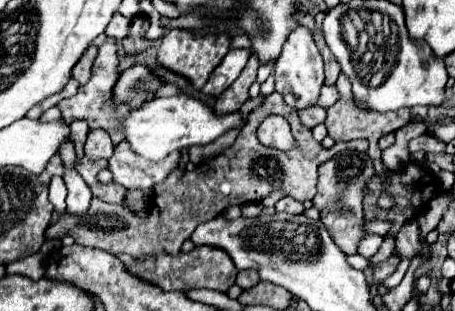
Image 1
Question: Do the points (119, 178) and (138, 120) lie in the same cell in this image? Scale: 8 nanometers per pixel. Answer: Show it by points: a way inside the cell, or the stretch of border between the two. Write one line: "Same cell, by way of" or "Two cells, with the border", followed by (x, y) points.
Two cells, with the border (125, 139), (130, 143), (131, 149), (135, 153), (141, 154), (144, 158), (151, 161), (163, 160), (168, 154), (180, 151)

